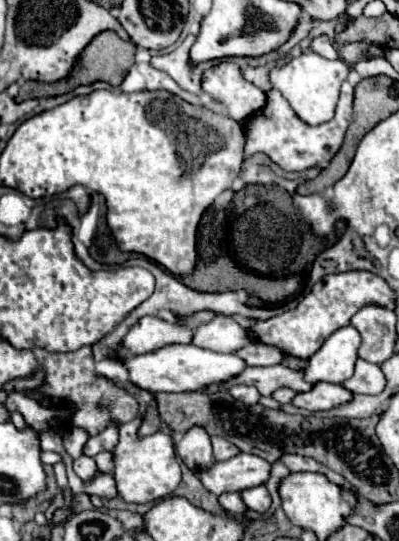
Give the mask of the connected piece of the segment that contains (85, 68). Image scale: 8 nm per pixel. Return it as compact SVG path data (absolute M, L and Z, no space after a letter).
M107 30L105 34L97 34L97 38L93 38L93 42L81 52L81 58L77 60L77 66L73 68L73 74L69 78L63 78L61 82L55 84L45 84L45 82L25 82L23 88L17 94L17 100L29 100L29 98L47 98L47 96L59 96L59 94L67 94L71 90L75 90L75 86L81 84L93 84L97 80L109 82L111 86L119 86L125 78L125 74L129 72L129 68L135 62L135 44L133 42L125 42L121 40L117 34L113 34L111 30Z

